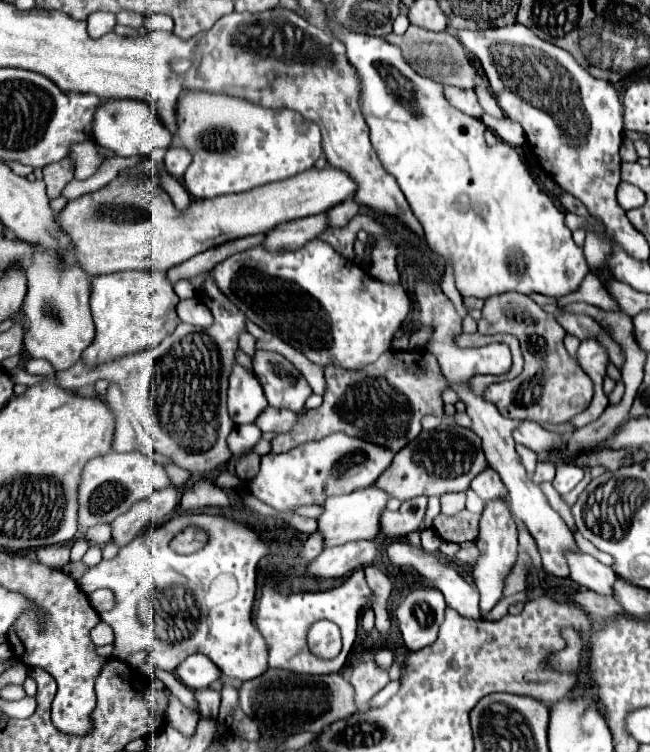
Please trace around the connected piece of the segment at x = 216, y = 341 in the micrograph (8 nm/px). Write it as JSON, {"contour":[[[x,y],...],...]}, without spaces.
{"contour":[[[211,274],[203,280],[201,296],[209,300],[205,304],[211,304],[207,308],[211,310],[215,318],[215,322],[209,328],[197,330],[191,324],[179,324],[175,332],[167,336],[155,348],[147,348],[137,354],[127,354],[115,360],[109,360],[105,364],[99,364],[99,366],[87,366],[81,360],[69,370],[57,372],[57,384],[63,386],[65,390],[79,390],[83,386],[95,384],[99,378],[115,380],[123,392],[123,400],[125,400],[129,414],[137,418],[141,426],[145,428],[145,432],[155,440],[155,452],[169,456],[179,468],[185,468],[195,476],[215,470],[217,466],[229,462],[233,456],[227,446],[227,436],[235,428],[235,422],[231,420],[227,412],[227,384],[229,384],[229,376],[235,364],[235,352],[239,350],[239,336],[247,332],[245,314],[237,310],[237,306],[229,302],[229,298],[225,298],[225,294],[217,288]]]}

